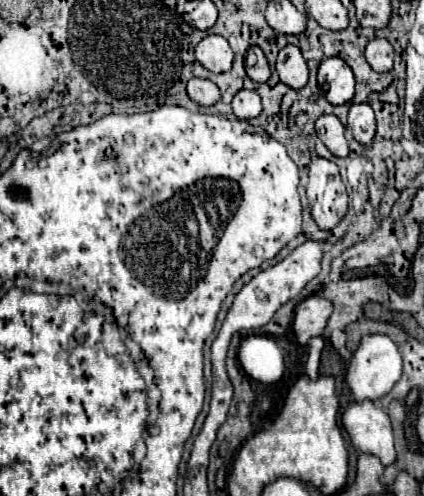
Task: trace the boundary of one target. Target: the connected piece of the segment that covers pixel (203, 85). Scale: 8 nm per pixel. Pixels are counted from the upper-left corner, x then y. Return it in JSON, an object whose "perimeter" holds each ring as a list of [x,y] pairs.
{"perimeter":[[[191,79],[187,83],[187,93],[189,99],[201,107],[213,107],[221,99],[219,87],[209,79]]]}

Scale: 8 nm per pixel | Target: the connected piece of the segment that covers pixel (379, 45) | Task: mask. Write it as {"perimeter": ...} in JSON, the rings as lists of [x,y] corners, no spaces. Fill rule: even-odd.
{"perimeter":[[[375,37],[373,41],[369,41],[365,47],[365,57],[371,69],[377,73],[393,69],[393,47],[387,39]]]}

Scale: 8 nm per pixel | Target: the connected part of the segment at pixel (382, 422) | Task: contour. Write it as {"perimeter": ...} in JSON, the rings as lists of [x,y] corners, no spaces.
{"perimeter":[[[367,399],[349,405],[341,421],[355,449],[377,455],[383,465],[391,465],[395,461],[395,447],[391,421],[385,410],[380,400]]]}

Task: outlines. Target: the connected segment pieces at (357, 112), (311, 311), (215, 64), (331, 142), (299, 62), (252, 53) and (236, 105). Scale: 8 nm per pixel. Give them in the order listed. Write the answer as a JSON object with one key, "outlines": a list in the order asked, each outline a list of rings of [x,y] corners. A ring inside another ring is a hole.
{"outlines":[[[[353,103],[351,105],[347,129],[363,145],[369,145],[373,141],[373,137],[375,137],[375,113],[373,113],[369,103],[359,103],[359,105]]],[[[319,295],[301,301],[293,317],[293,333],[299,345],[307,345],[311,337],[321,335],[331,315],[331,303]]],[[[209,35],[195,47],[197,61],[211,73],[227,73],[233,63],[233,51],[225,37]]],[[[321,115],[315,121],[315,131],[317,131],[317,137],[325,143],[325,147],[333,155],[337,155],[337,157],[349,155],[349,147],[347,147],[347,139],[345,139],[345,127],[341,125],[341,121],[335,115]]],[[[285,45],[277,57],[277,73],[279,79],[289,85],[291,89],[301,89],[307,85],[307,63],[295,45]]],[[[257,45],[249,47],[249,51],[247,51],[247,55],[245,55],[245,69],[247,69],[247,75],[255,83],[265,83],[269,79],[271,71],[269,71],[267,59],[265,59],[263,51]]],[[[239,91],[233,97],[231,107],[239,119],[253,119],[261,113],[261,97],[257,91]]]]}

